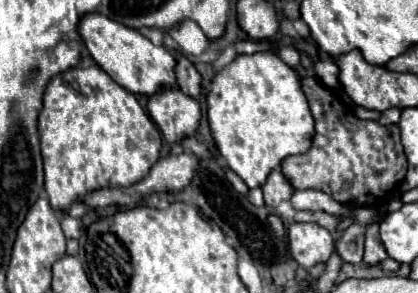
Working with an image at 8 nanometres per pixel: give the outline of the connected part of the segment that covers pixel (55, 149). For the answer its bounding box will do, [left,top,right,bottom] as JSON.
[38,68,162,214]

